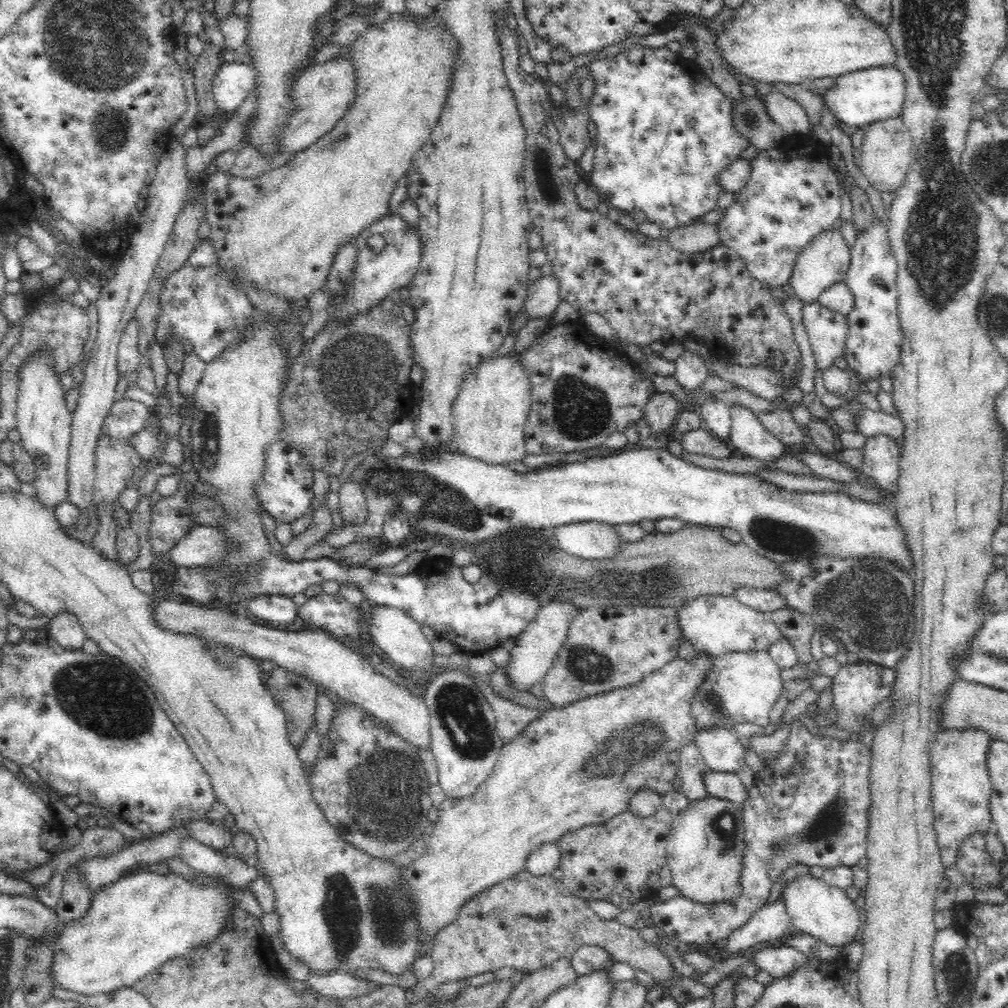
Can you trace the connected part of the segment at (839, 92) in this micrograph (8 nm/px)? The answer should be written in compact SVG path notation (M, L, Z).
M872 67L836 77L834 86L823 94L823 102L838 120L848 126L864 126L901 116L907 91L903 72L894 67Z

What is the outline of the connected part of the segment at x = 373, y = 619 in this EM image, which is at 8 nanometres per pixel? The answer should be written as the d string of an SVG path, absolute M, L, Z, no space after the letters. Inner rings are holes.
M369 605L366 612L368 630L370 630L376 649L390 657L395 669L400 668L409 672L419 670L423 673L434 666L434 656L436 655L434 647L420 630L421 626L412 618L409 618L400 609L382 605Z

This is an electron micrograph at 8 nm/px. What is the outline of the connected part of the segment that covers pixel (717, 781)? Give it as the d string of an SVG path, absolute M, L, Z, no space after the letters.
M708 769L703 776L708 794L742 805L748 798L747 789L736 772L716 772Z

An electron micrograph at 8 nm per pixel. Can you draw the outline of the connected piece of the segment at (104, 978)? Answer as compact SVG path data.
M149 870L148 872L136 872L136 874L132 874L132 876L124 876L124 878L112 882L109 886L103 887L92 896L88 908L84 910L84 916L74 918L74 920L68 920L68 922L64 923L62 928L60 928L60 932L58 932L58 936L56 936L54 940L51 965L52 974L50 974L50 977L54 979L56 987L86 996L112 992L119 988L130 988L135 982L150 974L152 970L158 969L164 962L175 957L188 956L192 948L209 946L208 944L220 934L220 928L224 928L224 924L226 924L226 920L228 920L228 914L230 914L230 908L235 906L234 902L228 898L227 891L231 888L228 884L221 884L220 882L211 883L212 884L208 884L208 886L200 886L200 884L186 882L184 878L173 872L172 874L163 876L162 874L155 874Z

